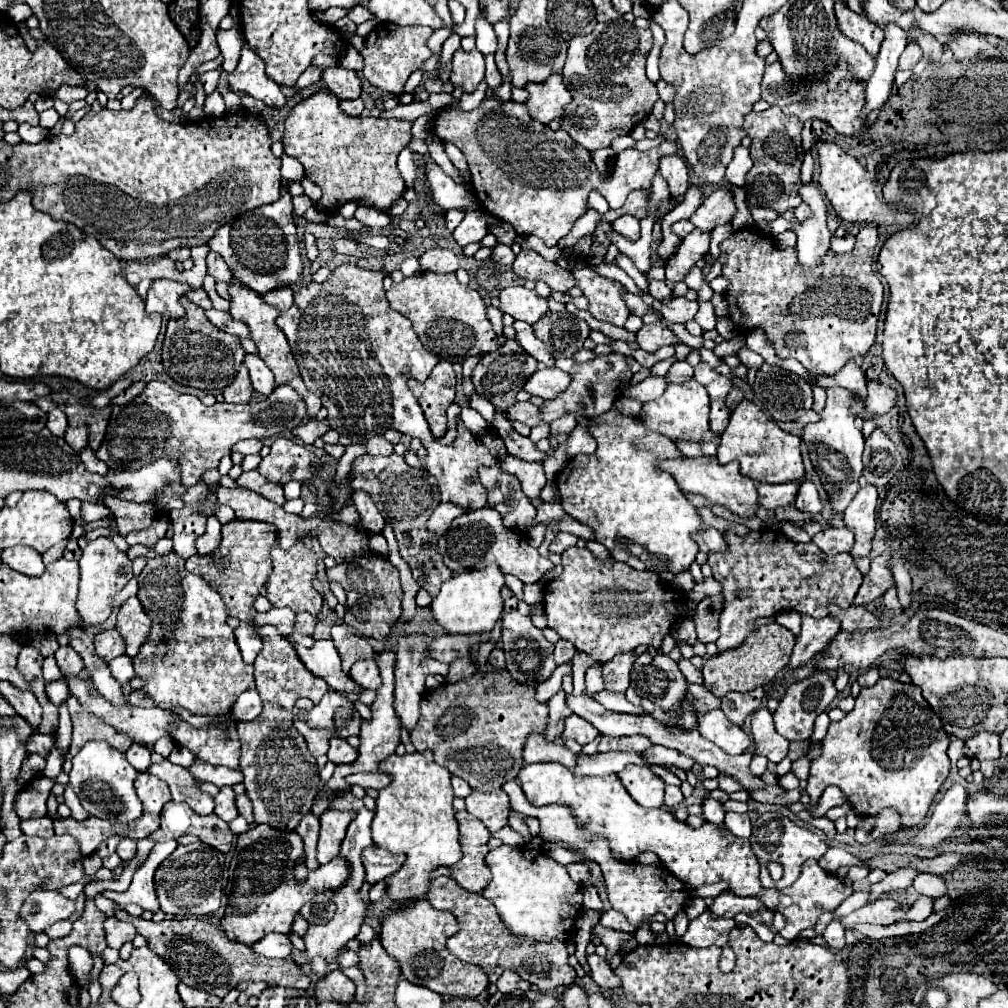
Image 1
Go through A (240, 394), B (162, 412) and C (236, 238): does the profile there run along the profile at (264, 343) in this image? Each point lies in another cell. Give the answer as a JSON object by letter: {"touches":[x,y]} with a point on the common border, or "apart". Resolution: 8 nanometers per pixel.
{"A":"apart","B":{"touches":[298,395]},"C":{"touches":[247,286]}}

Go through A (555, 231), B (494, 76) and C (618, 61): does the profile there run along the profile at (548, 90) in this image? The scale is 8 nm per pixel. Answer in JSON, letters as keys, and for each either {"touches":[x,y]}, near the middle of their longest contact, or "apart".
{"A":{"touches":[533,117]},"B":"apart","C":{"touches":[571,94]}}

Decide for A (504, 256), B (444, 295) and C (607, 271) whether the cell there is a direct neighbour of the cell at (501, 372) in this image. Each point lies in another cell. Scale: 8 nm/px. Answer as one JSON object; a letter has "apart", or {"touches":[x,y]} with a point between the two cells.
{"A":"apart","B":{"touches":[494,350]},"C":"apart"}

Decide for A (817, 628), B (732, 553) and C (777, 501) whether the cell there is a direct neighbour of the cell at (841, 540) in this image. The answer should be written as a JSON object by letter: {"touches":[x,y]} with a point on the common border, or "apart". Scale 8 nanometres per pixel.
{"A":"apart","B":{"touches":[825,552]},"C":"apart"}

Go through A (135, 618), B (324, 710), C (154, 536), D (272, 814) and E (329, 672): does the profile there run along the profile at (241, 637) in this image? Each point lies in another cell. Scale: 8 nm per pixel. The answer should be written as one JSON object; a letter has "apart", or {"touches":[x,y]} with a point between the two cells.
{"A":"apart","B":"apart","C":"apart","D":{"touches":[262,643]},"E":"apart"}

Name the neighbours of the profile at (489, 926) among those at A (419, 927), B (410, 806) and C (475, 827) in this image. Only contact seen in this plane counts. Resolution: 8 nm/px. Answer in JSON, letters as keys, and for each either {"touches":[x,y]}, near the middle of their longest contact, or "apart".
{"A":{"touches":[452,936]},"B":{"touches":[429,889]},"C":{"touches":[465,888]}}

